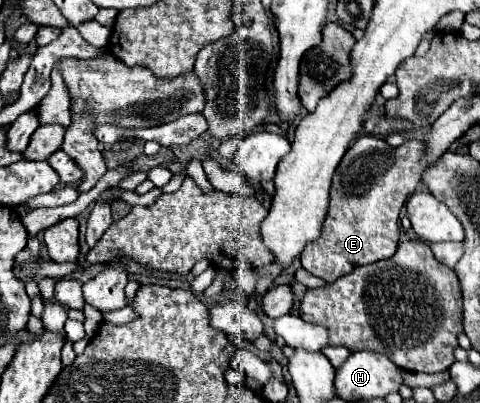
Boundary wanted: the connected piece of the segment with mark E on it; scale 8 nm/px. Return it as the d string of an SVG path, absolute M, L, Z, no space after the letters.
M368 134L360 136L348 148L338 170L334 172L332 188L330 188L330 206L324 218L322 234L318 240L306 244L306 248L300 254L300 264L310 274L326 282L334 282L336 278L350 274L358 266L366 266L394 256L398 248L398 236L400 236L398 216L408 196L414 194L418 186L418 170L422 170L422 154L424 154L424 146L420 140L406 140L402 146L392 148L388 142L384 142L378 136L368 136Z

